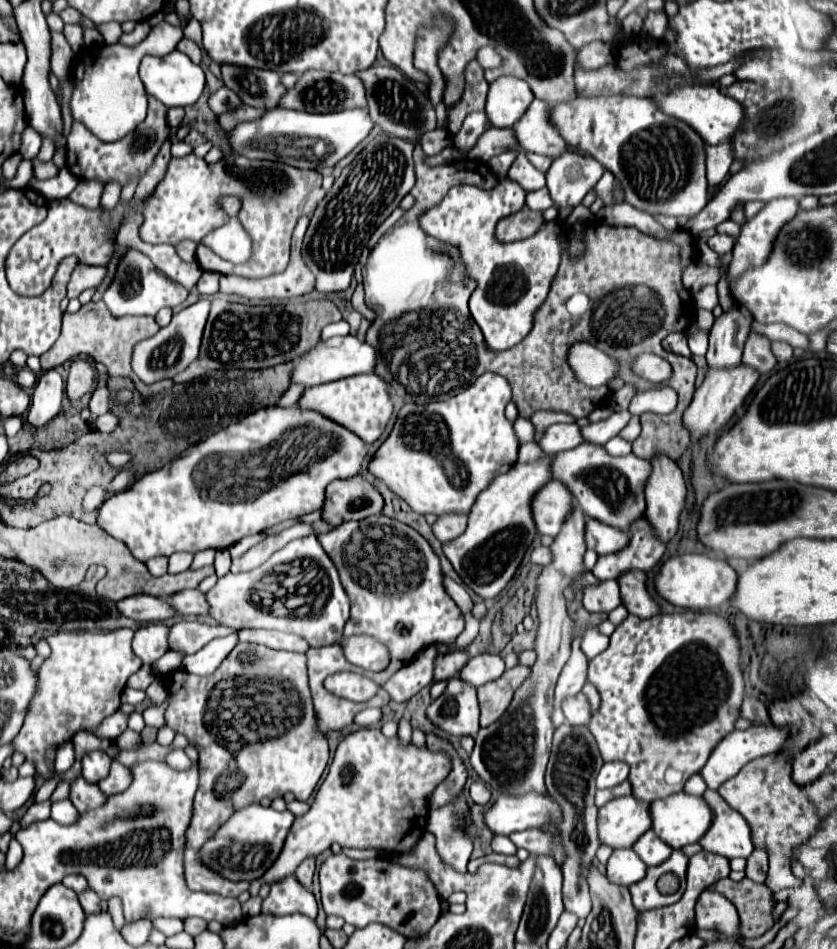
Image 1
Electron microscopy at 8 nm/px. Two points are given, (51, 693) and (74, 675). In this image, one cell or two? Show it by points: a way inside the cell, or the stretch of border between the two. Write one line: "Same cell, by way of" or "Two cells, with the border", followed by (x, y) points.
Same cell, by way of (51, 681)

